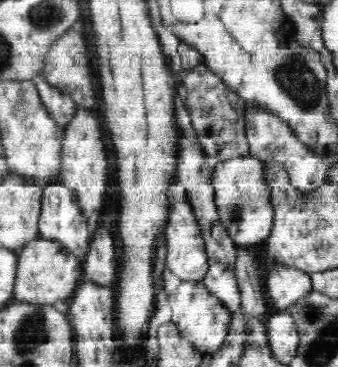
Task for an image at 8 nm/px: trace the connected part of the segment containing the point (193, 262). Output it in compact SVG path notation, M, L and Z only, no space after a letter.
M186 201L173 203L167 225L164 267L181 281L202 281L209 269L206 245L193 208Z

